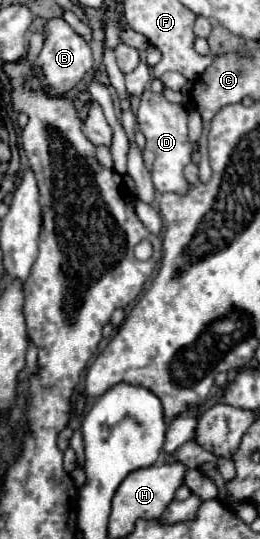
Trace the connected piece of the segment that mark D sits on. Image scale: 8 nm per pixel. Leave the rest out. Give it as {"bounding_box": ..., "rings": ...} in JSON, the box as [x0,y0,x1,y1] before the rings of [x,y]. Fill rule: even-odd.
{"bounding_box":[136,90,198,194],"rings":[[[144,90],[138,106],[136,106],[138,130],[142,126],[142,134],[146,136],[146,146],[142,150],[144,164],[152,174],[152,182],[158,192],[178,192],[184,194],[188,184],[184,180],[184,166],[192,162],[192,154],[198,150],[196,142],[188,138],[188,110],[182,104],[170,102],[162,92]]]}

